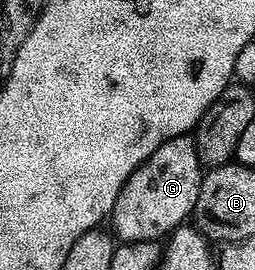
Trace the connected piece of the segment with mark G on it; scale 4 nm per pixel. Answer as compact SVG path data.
M191 134L179 135L166 141L122 185L118 201L110 216L111 230L117 240L133 243L134 241L160 241L172 234L184 219L193 214L198 201L198 189L204 179L204 171L198 157L195 138Z

